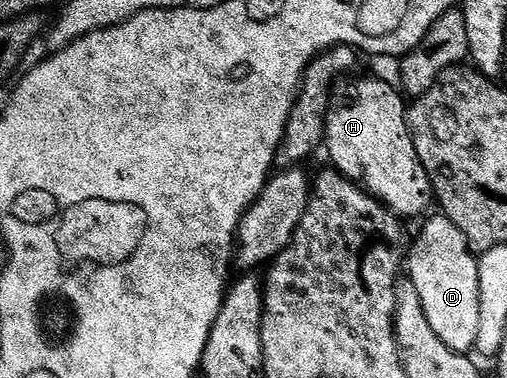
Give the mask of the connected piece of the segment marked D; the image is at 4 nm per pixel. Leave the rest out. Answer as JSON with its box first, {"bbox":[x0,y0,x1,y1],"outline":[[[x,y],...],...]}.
{"bbox":[407,215,479,354],"outline":[[[443,215],[430,216],[424,222],[421,234],[417,238],[412,238],[407,249],[407,277],[419,291],[419,299],[423,299],[423,311],[427,314],[427,323],[431,323],[435,335],[451,347],[451,351],[456,353],[472,354],[477,348],[475,335],[479,335],[479,267],[478,258],[472,249],[469,248],[467,239],[451,219]]]}

